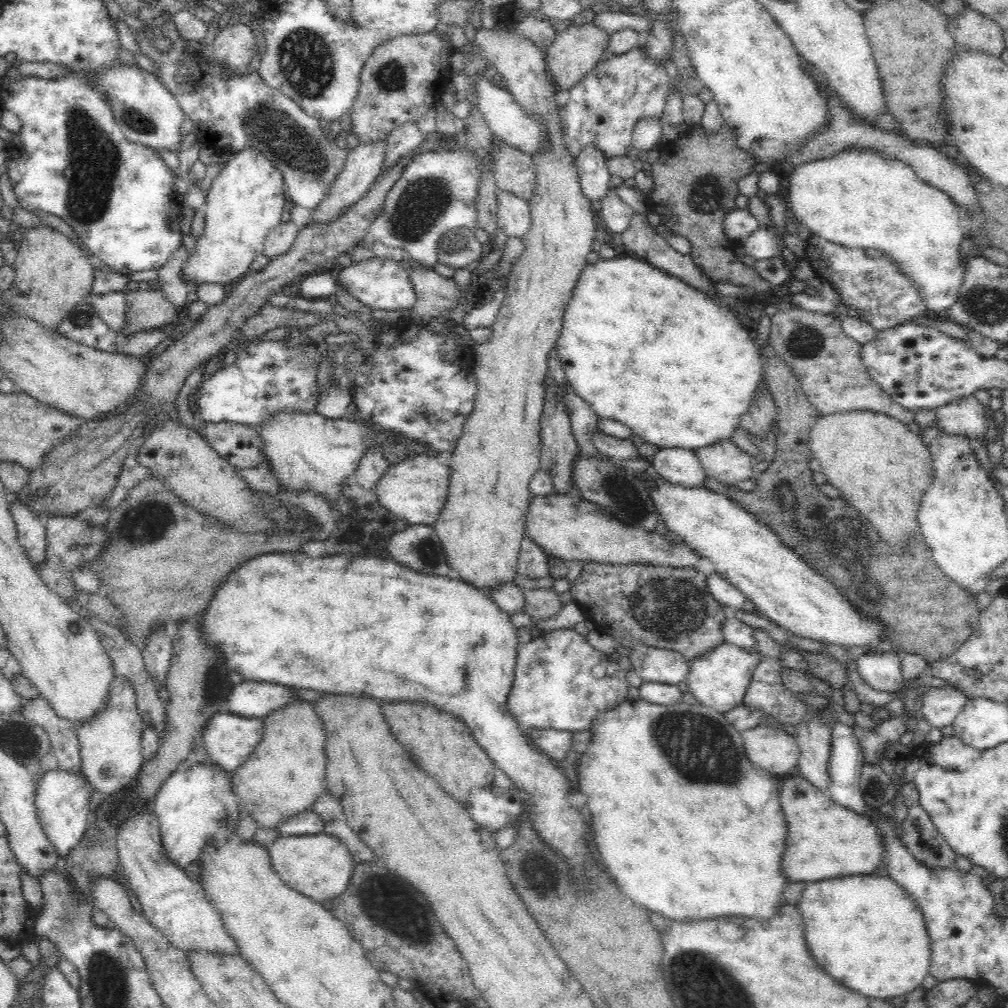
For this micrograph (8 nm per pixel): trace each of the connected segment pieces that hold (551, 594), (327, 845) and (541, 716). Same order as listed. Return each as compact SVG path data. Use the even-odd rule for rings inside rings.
M552 588L524 590L524 594L524 612L529 614L533 621L555 617L564 606L559 594Z
M327 834L278 837L269 847L272 868L284 884L314 902L339 897L347 888L356 864L352 853L340 838Z
M523 627L517 629L517 637L515 679L507 707L526 730L588 731L599 714L627 699L629 684L624 670L573 629L554 629L532 640L530 629Z

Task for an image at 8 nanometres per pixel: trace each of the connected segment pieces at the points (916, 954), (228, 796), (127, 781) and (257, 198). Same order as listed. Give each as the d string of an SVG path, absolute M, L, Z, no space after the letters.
M850 875L809 882L796 906L801 911L810 954L846 988L866 997L888 999L912 992L929 975L931 942L922 910L889 876Z
M196 761L190 766L180 765L158 790L152 810L160 822L164 853L176 866L184 868L192 863L198 863L204 854L204 848L207 848L209 844L218 848L220 844L228 842L235 835L236 826L240 822L241 810L239 808L242 802L233 791L231 778L231 773L212 761L210 763Z
M127 678L112 679L107 705L92 720L77 724L80 765L88 783L99 795L116 795L118 790L133 784L143 762L140 736L145 722L137 709L134 687Z
M244 148L234 152L232 158L220 169L218 176L213 181L208 195L205 196L205 229L197 238L196 248L188 257L183 266L185 278L193 284L212 282L216 284L229 284L240 280L249 272L250 262L262 254L264 241L270 230L281 222L284 212L285 182L279 168L274 166L259 150Z

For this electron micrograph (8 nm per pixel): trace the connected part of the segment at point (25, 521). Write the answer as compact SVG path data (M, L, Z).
M9 495L8 507L16 525L19 543L32 564L46 562L46 529L42 518L19 498Z

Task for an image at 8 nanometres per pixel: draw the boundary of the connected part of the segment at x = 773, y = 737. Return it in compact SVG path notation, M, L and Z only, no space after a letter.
M761 724L743 730L741 735L747 757L754 766L776 776L788 775L797 766L800 749L795 735Z

